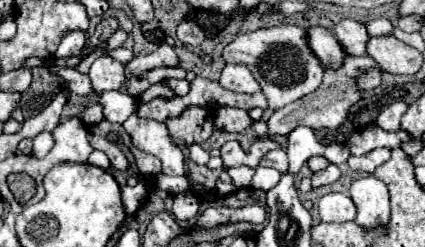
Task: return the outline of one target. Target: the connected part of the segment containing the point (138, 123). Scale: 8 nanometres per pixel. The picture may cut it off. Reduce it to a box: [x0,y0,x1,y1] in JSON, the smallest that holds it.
[122,113,184,175]

